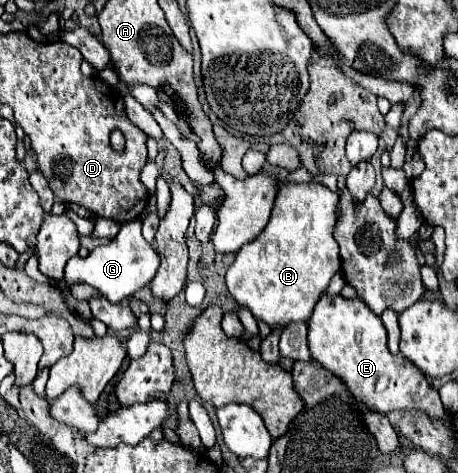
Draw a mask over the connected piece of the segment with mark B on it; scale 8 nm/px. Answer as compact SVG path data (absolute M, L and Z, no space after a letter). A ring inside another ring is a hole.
M290 183L278 189L272 215L264 231L246 243L226 273L226 285L238 307L246 307L258 321L282 329L292 321L308 321L332 275L340 269L338 243L332 237L338 195L322 183Z

